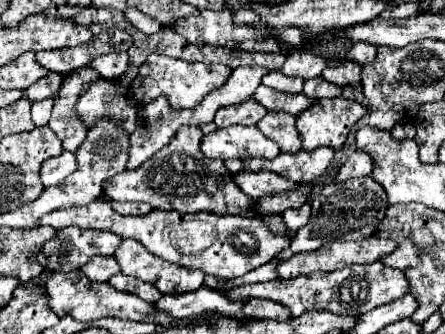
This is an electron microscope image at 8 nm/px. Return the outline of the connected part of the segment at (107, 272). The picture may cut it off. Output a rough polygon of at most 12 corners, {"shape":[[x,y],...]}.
{"shape":[[93,257],[81,267],[91,281],[107,281],[121,269],[115,257]]}

